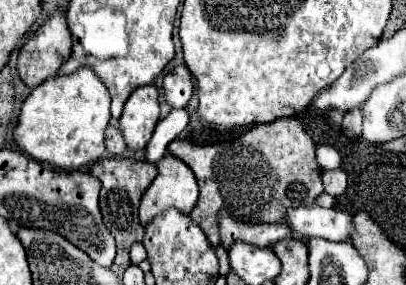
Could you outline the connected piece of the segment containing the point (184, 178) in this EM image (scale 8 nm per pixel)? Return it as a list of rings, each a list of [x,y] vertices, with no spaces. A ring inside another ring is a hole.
[[[166,154],[156,162],[158,176],[144,192],[140,202],[140,222],[148,224],[154,216],[168,208],[190,212],[198,200],[196,176],[180,158]]]

